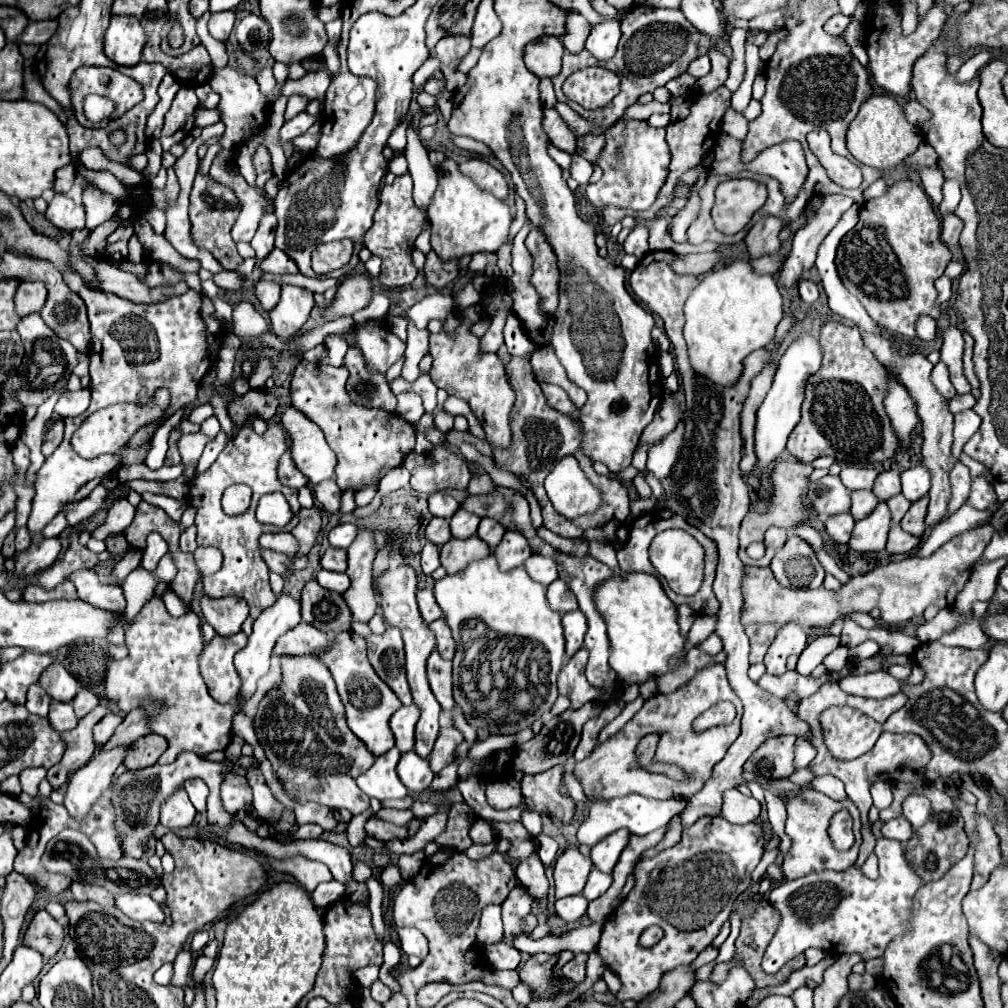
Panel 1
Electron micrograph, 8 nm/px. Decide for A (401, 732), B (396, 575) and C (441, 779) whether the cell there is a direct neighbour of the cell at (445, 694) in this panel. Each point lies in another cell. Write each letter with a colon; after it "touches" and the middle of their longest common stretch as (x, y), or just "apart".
A: apart
B: touches (428, 682)
C: apart

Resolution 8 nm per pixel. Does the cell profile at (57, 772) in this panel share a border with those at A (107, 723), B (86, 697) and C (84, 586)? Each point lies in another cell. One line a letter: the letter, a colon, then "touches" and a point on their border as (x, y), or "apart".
A: touches (95, 725)
B: touches (90, 710)
C: apart

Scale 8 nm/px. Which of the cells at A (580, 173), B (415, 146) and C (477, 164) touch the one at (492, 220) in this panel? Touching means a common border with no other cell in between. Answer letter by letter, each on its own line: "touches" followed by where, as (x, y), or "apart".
A: apart
B: touches (435, 189)
C: touches (478, 184)

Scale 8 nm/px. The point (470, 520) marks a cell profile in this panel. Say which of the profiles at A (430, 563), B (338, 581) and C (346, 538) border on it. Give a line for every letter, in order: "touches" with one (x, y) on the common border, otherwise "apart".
A: apart
B: apart
C: apart

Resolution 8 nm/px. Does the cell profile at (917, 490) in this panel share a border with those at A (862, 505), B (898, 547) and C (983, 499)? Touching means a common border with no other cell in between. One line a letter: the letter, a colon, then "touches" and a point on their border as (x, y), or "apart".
A: apart
B: apart
C: apart

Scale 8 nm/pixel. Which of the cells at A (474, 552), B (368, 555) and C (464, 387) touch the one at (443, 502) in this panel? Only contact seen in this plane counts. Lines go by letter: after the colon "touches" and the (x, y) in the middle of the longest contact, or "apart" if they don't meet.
A: apart
B: apart
C: apart

